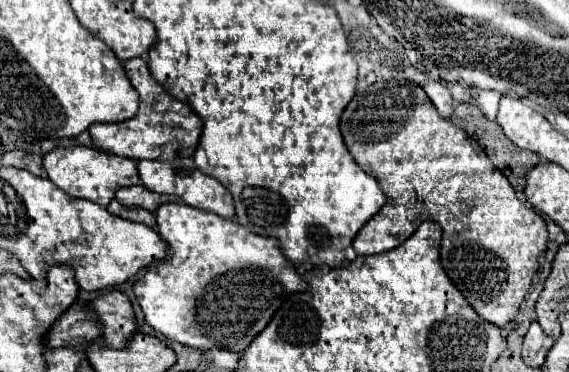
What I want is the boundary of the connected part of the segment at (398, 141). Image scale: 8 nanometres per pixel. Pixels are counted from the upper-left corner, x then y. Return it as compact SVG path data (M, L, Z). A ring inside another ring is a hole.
M407 79L381 81L355 93L341 115L341 135L357 165L377 179L387 197L383 209L359 229L353 249L359 255L377 255L395 249L421 225L421 221L435 221L443 229L439 251L441 267L447 277L487 323L495 327L509 323L531 287L531 277L539 269L537 255L547 249L547 229L541 215L517 199L507 177L489 161L477 141L449 119L443 119L425 91Z

